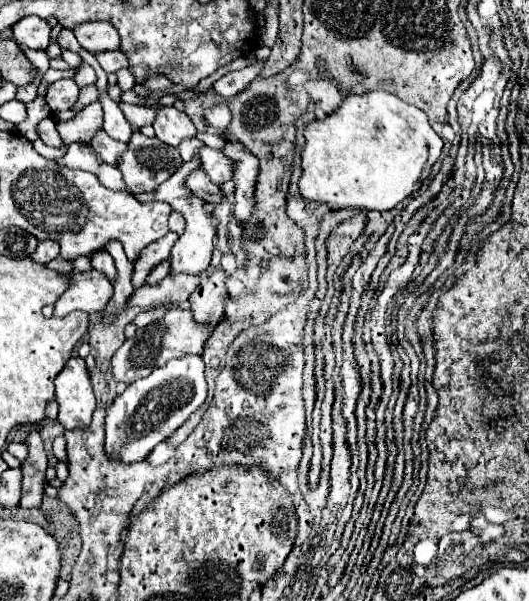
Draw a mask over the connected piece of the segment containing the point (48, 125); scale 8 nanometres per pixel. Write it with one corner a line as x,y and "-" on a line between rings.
44,118
44,120
38,124
36,132
38,132
38,138
40,138
46,146
52,146
52,148
60,148
60,146
62,146
62,140
60,140
60,136
58,136
58,132
56,132
56,122
54,122
52,118

